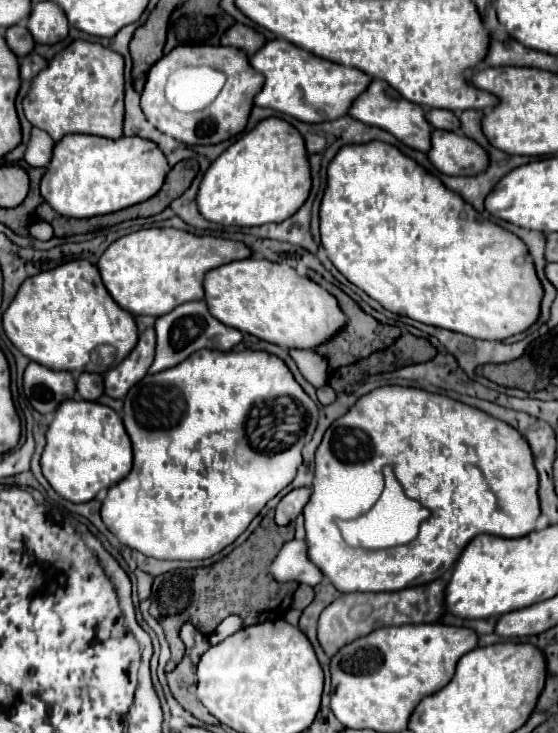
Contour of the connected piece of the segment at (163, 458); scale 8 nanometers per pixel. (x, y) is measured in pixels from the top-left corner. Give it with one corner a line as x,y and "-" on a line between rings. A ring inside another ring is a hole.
198,350
196,354
188,356
174,368
168,368
158,374
148,374
128,392
124,400
124,426
132,440
134,450
134,466
130,474
114,484
108,490
106,500
102,502
102,520
106,528
124,544
130,546
144,556
160,558
160,560
204,560
212,554
218,554
228,544
232,544
248,524
258,516
258,512
272,500
280,490
284,490
296,476
298,466
302,464
302,448
306,442
312,440
318,422
318,406
316,402
302,390
302,386
294,380
290,368
274,354
258,352
258,350
244,350
244,352
214,352
214,350

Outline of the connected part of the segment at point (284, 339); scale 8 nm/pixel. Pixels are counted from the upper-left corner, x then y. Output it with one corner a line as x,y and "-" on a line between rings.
248,258
214,268
204,278
204,290
210,312
220,322
288,350
314,350
348,322
328,290
308,276
298,276
294,268
270,260

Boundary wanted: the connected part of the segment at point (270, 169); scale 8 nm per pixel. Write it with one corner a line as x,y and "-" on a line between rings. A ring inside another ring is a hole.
266,118
254,130
246,132
240,140
236,140
228,150
224,150
208,168
202,178
198,190
198,208
200,214
224,226
262,226
268,222
284,222
306,202
312,188
312,174
308,152
304,146
302,134
282,118

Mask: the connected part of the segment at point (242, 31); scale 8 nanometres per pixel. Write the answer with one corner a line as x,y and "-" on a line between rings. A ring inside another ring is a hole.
234,24
232,28
228,28
228,32
222,36
220,42
224,46
242,48
242,50
246,50
246,54
252,56
254,52
258,52
264,46
266,38
264,38
264,34
256,32
254,28
246,26
246,24

